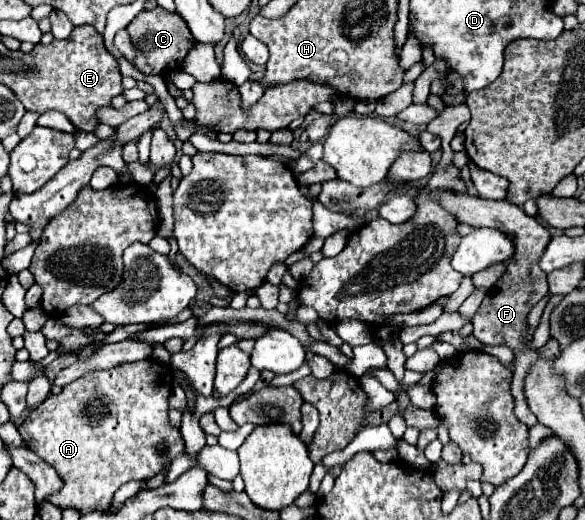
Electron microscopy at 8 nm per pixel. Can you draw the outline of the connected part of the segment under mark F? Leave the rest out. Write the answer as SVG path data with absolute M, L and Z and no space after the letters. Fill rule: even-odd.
M433 190L433 198L437 198L445 210L449 210L459 222L465 222L469 226L487 226L497 228L501 232L515 234L515 258L509 262L505 274L497 280L497 284L487 292L481 308L473 316L473 334L483 344L503 344L511 348L515 354L515 368L513 368L513 382L511 382L511 394L515 398L515 416L527 424L533 426L537 422L535 414L529 410L529 404L525 402L523 394L523 380L525 374L529 374L529 366L537 362L539 354L531 346L531 342L525 338L527 328L527 316L531 308L547 294L547 274L537 266L539 256L543 254L549 232L545 226L541 226L535 218L527 216L519 206L509 204L507 200L483 200L479 196L469 196L467 192L451 192L451 190Z

